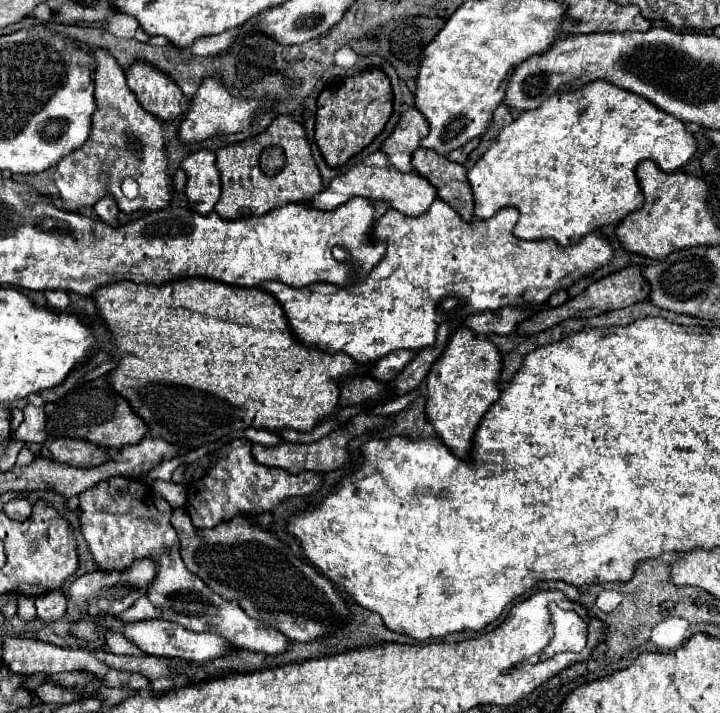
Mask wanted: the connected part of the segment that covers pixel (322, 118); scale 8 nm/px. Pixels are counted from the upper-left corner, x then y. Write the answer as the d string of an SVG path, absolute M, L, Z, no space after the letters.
M367 68L355 76L343 78L337 88L325 88L317 98L315 142L325 162L335 168L361 152L385 128L393 112L393 94L387 74L381 68Z

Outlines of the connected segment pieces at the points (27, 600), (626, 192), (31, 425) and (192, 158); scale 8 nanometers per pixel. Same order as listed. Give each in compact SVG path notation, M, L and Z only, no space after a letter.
M19 596L19 610L17 610L17 614L25 622L33 620L35 618L35 600L31 596Z
M593 82L571 94L553 94L539 108L523 112L501 128L493 146L467 170L475 198L473 216L487 220L487 216L493 216L497 210L513 206L519 210L519 220L513 228L517 238L553 238L557 246L567 248L595 230L621 222L627 214L643 206L643 192L635 176L635 166L641 160L653 160L659 170L675 172L685 166L695 152L697 142L681 120L659 110L643 96L625 92L613 84Z
M27 404L23 408L23 412L25 412L25 420L15 430L13 438L15 440L23 440L23 442L43 444L47 440L47 436L49 436L47 434L47 428L45 428L45 412L43 412L43 406Z
M197 150L181 162L181 168L187 174L185 194L189 198L191 210L199 214L209 214L221 194L221 180L219 170L215 166L215 154L211 150Z

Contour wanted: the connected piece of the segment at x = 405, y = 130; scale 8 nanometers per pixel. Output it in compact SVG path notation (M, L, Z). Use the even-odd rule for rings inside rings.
M409 108L401 114L397 126L381 144L381 152L399 172L413 172L413 166L409 166L409 156L419 148L425 132L429 132L425 116L421 116L415 108Z

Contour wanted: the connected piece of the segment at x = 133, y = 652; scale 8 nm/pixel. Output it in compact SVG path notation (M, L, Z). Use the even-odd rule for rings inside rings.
M111 632L107 642L109 642L109 652L115 652L115 654L127 654L127 656L145 656L143 650L139 652L139 648L137 648L133 642L125 640L125 638L123 638L121 634L117 634L117 632Z

